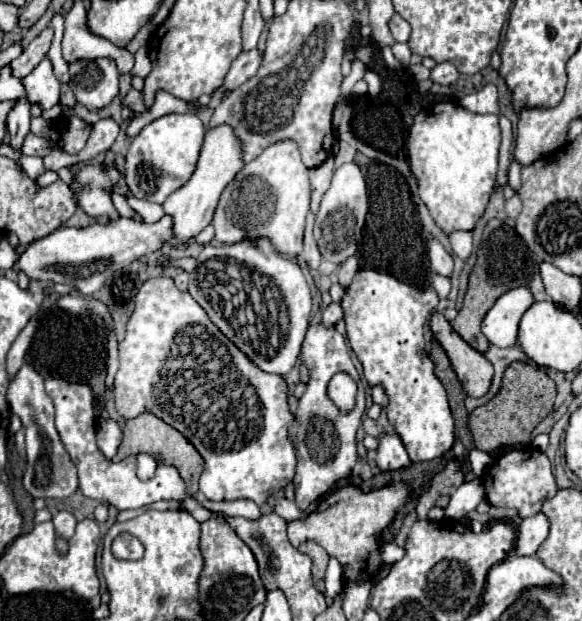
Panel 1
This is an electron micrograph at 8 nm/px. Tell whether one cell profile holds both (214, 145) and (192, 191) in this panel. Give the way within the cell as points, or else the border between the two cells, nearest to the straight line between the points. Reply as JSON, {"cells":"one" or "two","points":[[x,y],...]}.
{"cells":"one","points":[[213,171]]}

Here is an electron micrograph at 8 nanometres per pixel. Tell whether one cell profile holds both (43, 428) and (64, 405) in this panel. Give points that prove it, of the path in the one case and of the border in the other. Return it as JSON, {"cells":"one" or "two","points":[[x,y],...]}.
{"cells":"two","points":[[44,379],[45,392],[53,401],[53,406],[55,407],[55,428],[61,437],[65,450],[67,450],[71,460],[76,464],[78,471]]}

